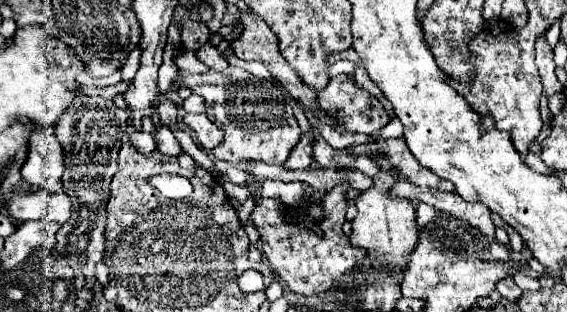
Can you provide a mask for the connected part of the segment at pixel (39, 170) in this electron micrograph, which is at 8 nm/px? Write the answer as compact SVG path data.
M26 117L18 119L28 131L28 155L20 169L22 177L38 189L62 193L62 171L64 171L64 149L56 135L32 125Z

